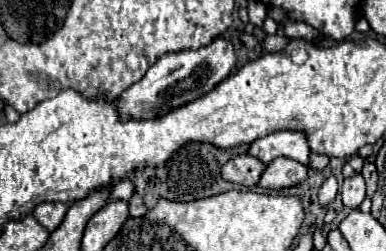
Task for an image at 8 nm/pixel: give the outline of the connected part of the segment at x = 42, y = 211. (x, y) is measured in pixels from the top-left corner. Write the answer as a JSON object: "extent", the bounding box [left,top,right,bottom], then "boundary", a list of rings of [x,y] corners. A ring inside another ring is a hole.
{"extent":[33,203,69,231],"boundary":[[[41,203],[33,209],[33,217],[49,231],[55,231],[61,221],[65,219],[65,213],[67,213],[69,205],[67,203]]]}

